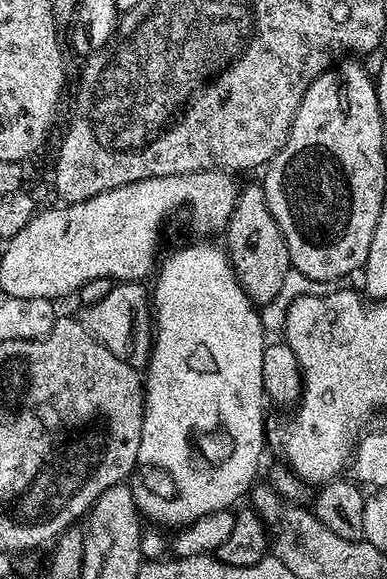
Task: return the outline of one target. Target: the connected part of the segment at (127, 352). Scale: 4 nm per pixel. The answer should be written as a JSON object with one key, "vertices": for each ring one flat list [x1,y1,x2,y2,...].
{"vertices":[[124,281,121,283,115,283,112,287,112,292,100,299,100,303,95,305,85,306,84,312,84,324,86,329,96,340,102,345,108,347,108,351,112,351,112,355,116,355,116,359,124,359,124,363,137,366,138,361,145,362,150,356,150,350,152,348,152,309,148,304,148,289,145,284,137,281]]}

